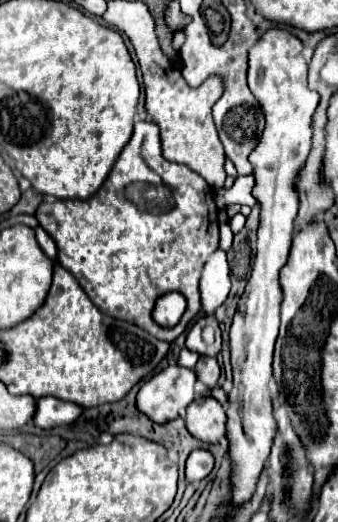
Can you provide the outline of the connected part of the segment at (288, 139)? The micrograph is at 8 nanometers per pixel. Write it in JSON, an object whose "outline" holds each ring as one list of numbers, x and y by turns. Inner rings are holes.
{"outline":[[284,29,266,31,258,43,250,49,248,81,250,91,258,99,266,125,264,133,250,153,256,185,252,189,254,199,260,205,260,227,256,239,256,259,248,285,238,301,236,315,230,327,230,351,234,385,230,389,230,409,226,411,230,457,234,461,232,471,232,503,242,505,254,493,258,475,270,455,272,439,276,435,276,421,272,415,270,381,272,381,272,353,280,327,280,303,282,285,280,269,288,263,294,219,298,215,298,179,300,171,312,149,312,119,320,103,320,95,308,87,308,63,302,57,302,43]]}

